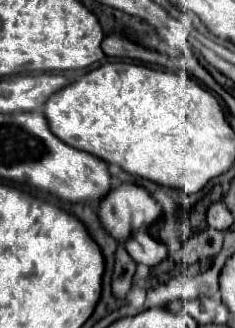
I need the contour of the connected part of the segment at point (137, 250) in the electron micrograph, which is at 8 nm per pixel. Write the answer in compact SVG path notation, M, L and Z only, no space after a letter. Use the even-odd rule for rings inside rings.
M141 230L141 232L135 232L131 236L129 242L125 242L125 248L129 250L129 256L139 262L139 264L145 264L149 268L161 264L163 260L167 260L169 256L169 250L165 244L161 244L159 240L151 238L149 232Z

